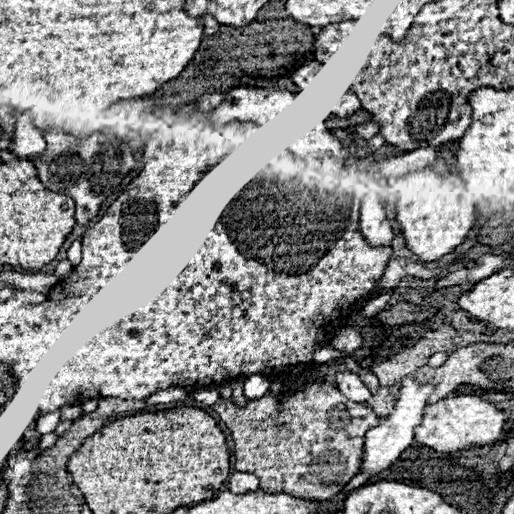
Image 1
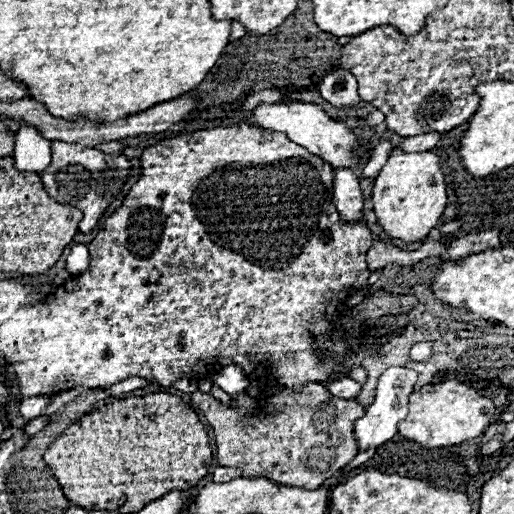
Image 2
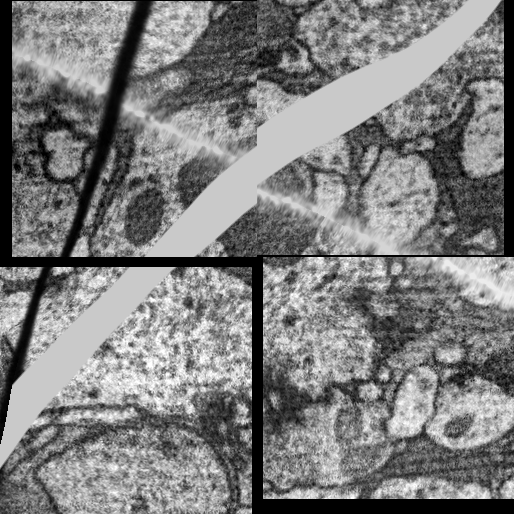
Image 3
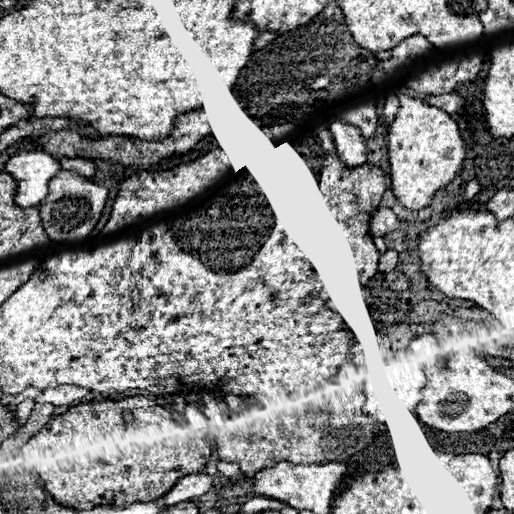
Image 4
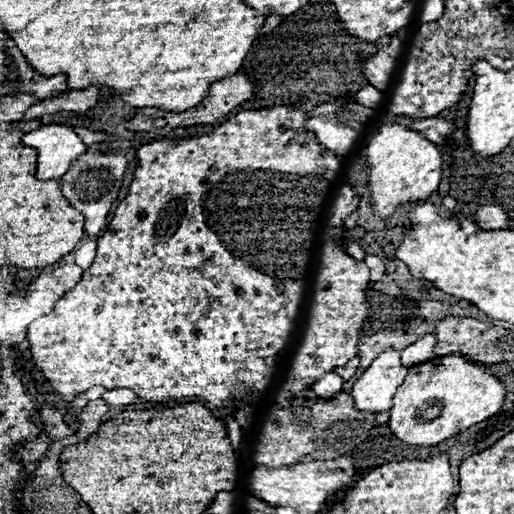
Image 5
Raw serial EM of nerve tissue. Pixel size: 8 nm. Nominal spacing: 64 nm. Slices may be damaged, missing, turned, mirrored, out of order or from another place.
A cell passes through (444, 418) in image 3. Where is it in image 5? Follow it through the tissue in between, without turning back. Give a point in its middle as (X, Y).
(447, 396)

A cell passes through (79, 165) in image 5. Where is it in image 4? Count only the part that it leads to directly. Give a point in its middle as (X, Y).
(74, 207)

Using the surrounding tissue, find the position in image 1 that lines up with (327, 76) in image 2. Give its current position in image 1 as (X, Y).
(305, 65)

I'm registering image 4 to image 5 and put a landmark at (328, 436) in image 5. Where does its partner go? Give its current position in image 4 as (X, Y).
(341, 434)

